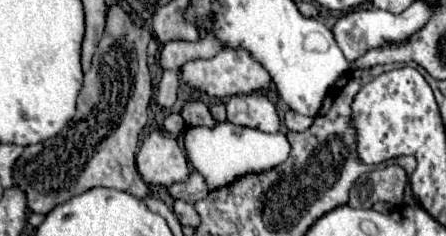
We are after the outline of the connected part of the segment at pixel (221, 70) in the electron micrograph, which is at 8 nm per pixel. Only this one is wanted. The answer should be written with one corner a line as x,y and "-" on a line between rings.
227,47
221,53
217,53
211,59
193,59
187,61
181,67
181,77
183,81
195,89
205,93
207,97
215,97
215,99
227,99
233,95
241,95
241,93
251,93
251,91
259,91
259,89
267,89
271,77
267,73
267,69
243,47

